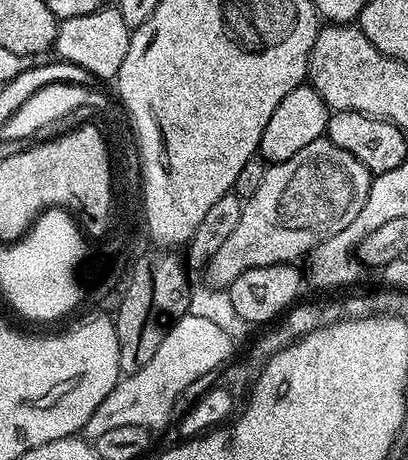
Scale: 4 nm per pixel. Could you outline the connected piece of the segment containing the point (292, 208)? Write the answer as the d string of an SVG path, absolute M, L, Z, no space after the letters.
M327 138L310 142L310 146L298 150L286 162L268 164L258 190L244 200L242 218L238 218L234 234L210 258L207 283L213 288L227 289L246 270L291 264L299 261L299 256L307 257L316 245L338 234L338 230L346 230L362 214L373 175L350 150L334 146Z

